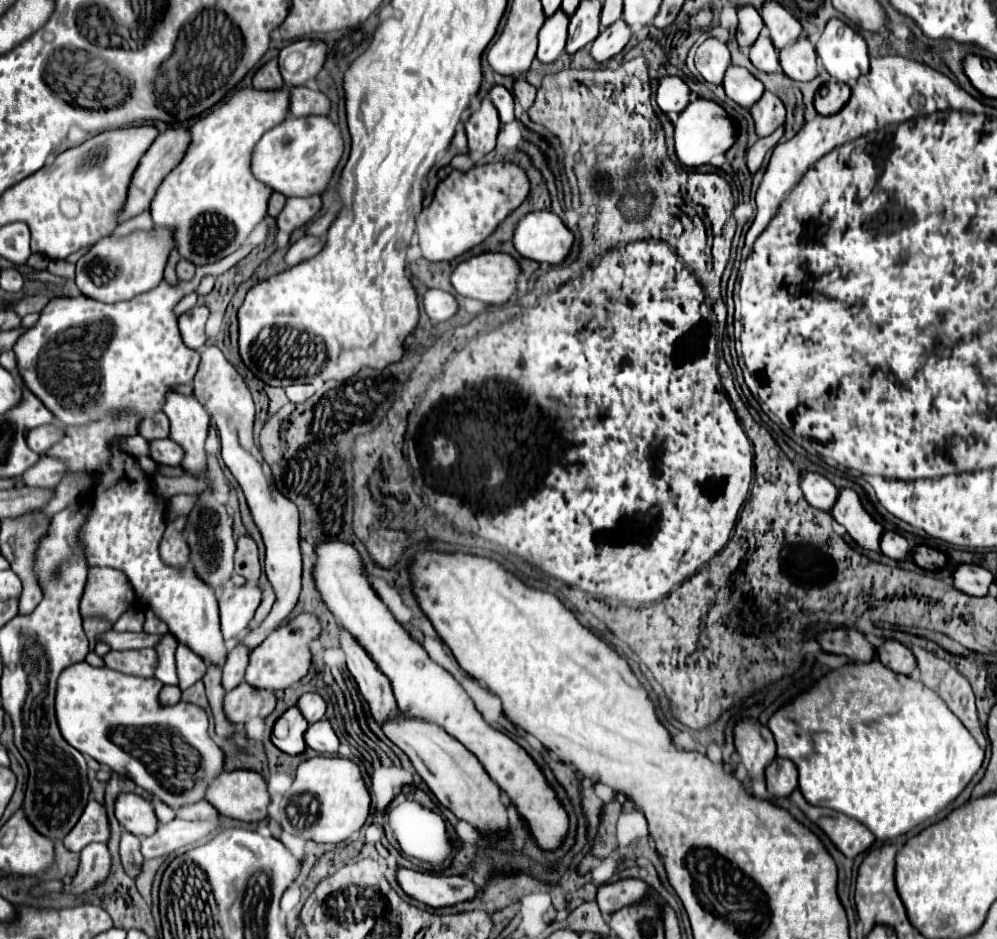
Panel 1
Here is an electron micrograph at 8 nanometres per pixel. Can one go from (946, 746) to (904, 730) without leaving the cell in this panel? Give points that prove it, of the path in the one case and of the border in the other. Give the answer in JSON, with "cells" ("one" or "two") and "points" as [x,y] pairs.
{"cells":"one","points":[[923,739]]}

